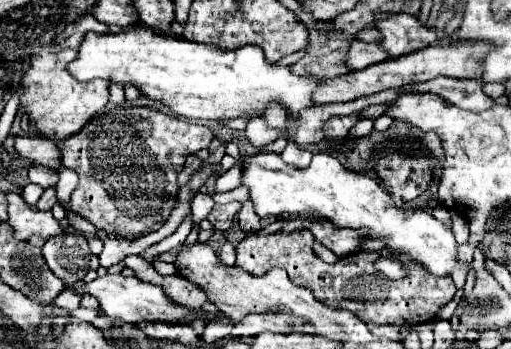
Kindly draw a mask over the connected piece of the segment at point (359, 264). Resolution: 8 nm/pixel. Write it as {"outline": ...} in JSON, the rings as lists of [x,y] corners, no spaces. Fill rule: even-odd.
{"outline":[[[301,229],[301,231],[293,231],[289,235],[281,235],[281,233],[271,233],[271,235],[249,235],[245,237],[239,245],[237,245],[237,267],[239,269],[245,269],[247,273],[251,275],[265,275],[269,269],[273,267],[279,267],[279,269],[285,269],[289,273],[289,279],[295,283],[295,285],[303,285],[307,289],[313,291],[313,295],[317,299],[321,299],[327,307],[333,307],[333,309],[347,309],[347,311],[353,311],[353,313],[359,313],[359,317],[371,325],[371,327],[377,327],[377,325],[397,325],[397,327],[415,327],[419,323],[427,323],[431,321],[439,309],[449,303],[453,297],[455,297],[455,285],[451,281],[451,277],[433,277],[433,275],[427,275],[427,271],[413,262],[408,262],[407,269],[409,275],[401,277],[401,279],[389,279],[385,277],[377,267],[375,267],[375,261],[379,259],[379,253],[371,253],[371,251],[357,251],[349,257],[341,257],[337,263],[329,265],[325,261],[321,261],[315,253],[313,253],[313,235],[307,231],[307,229]]]}

